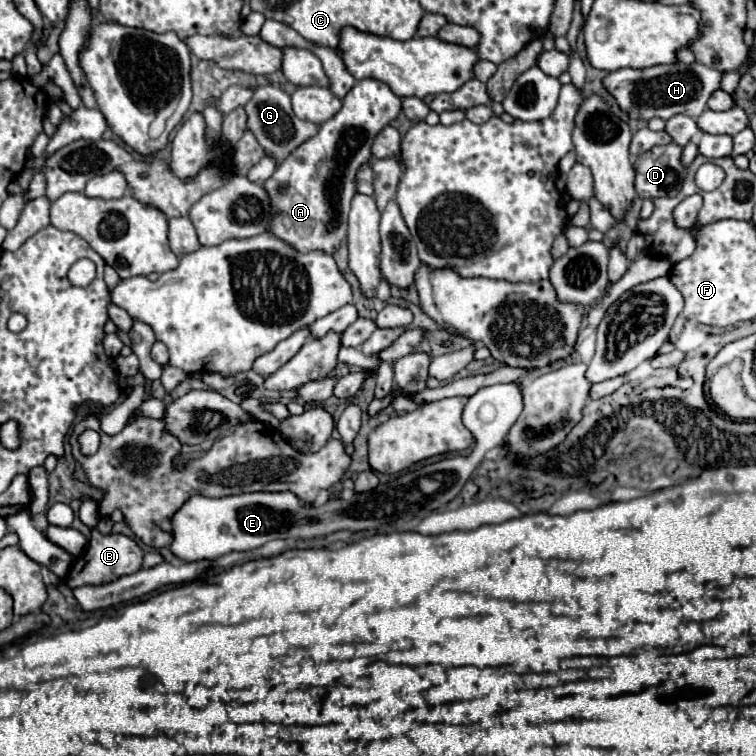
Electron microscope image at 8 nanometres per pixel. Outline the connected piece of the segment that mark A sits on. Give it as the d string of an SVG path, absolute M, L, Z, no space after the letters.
M357 81L355 87L345 95L341 111L325 121L317 137L295 149L295 153L291 153L291 157L287 157L287 161L283 161L283 165L279 165L279 169L275 169L275 173L265 181L263 187L271 197L271 205L279 209L279 217L275 217L275 225L271 225L271 233L275 233L279 239L287 241L301 253L315 249L333 253L347 235L347 215L351 199L355 195L355 171L359 165L371 159L371 141L375 139L375 133L389 125L401 113L401 109L401 99L383 81Z

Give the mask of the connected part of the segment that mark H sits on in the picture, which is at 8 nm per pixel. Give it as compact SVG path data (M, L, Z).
M675 63L675 65L655 65L647 69L617 69L613 75L607 77L605 89L615 97L617 105L621 107L623 113L629 115L629 119L671 119L677 113L689 115L697 119L705 107L707 99L713 91L719 89L721 75L717 69L707 69L701 63L695 65L685 65L685 63Z

